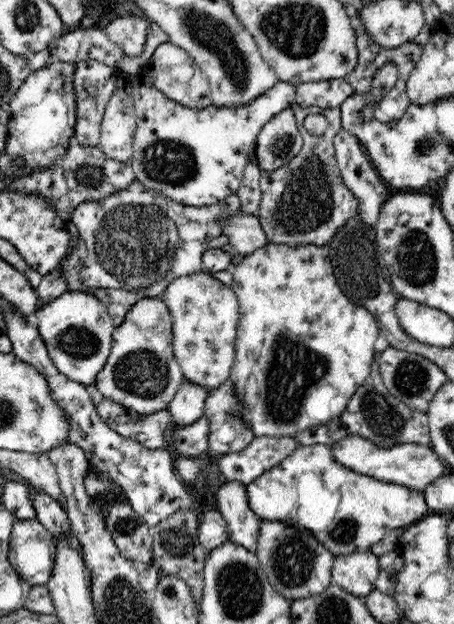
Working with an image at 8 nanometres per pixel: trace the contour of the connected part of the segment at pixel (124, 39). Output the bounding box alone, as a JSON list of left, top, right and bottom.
[104,16,151,57]

